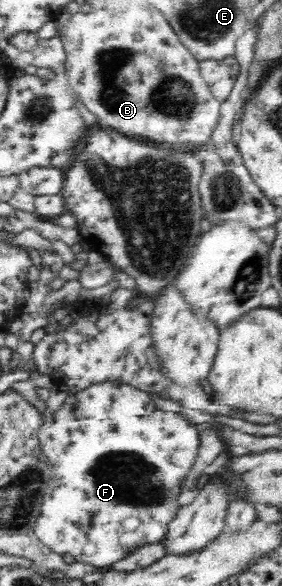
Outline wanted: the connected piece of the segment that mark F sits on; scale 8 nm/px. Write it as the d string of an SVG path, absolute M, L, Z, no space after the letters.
M103 381L89 385L86 389L78 391L76 395L70 393L70 397L54 411L50 411L39 434L39 445L46 452L48 460L54 464L54 489L46 493L42 499L39 516L36 518L33 532L37 541L45 545L49 551L58 553L71 561L86 562L98 568L110 567L115 561L123 558L130 550L136 549L144 544L162 541L170 520L175 516L175 511L184 503L181 501L180 481L188 473L188 469L194 466L198 454L198 431L192 423L188 423L184 417L162 411L160 403L154 403L158 397L156 393L146 393L140 391L132 385L118 385L117 382Z

